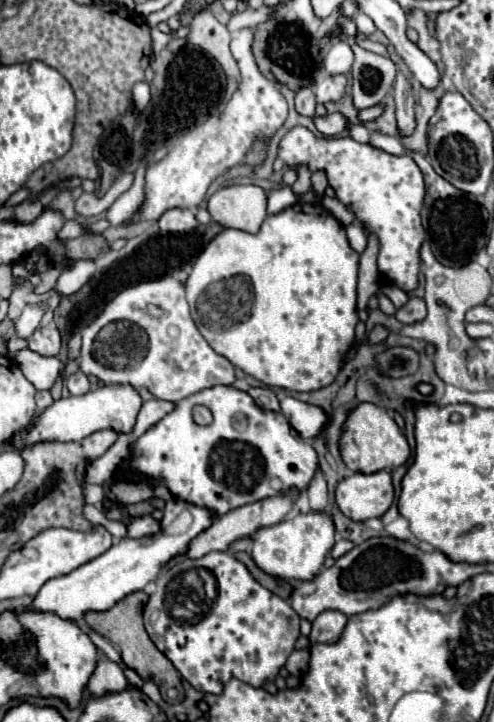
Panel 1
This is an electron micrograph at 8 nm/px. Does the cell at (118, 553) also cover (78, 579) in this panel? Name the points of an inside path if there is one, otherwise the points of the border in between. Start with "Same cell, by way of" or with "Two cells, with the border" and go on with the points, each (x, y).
Same cell, by way of (98, 567)

